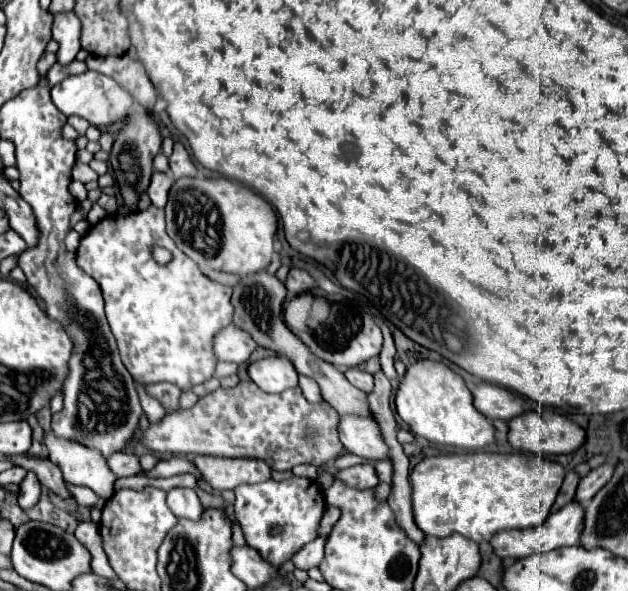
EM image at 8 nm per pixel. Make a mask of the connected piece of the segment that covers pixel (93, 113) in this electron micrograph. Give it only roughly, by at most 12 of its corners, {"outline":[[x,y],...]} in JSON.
{"outline":[[93,70],[53,86],[65,116],[123,124],[135,98]]}

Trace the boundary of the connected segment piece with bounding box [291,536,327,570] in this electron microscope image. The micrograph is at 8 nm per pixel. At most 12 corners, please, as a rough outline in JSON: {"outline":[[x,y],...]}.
{"outline":[[325,536],[305,544],[291,558],[301,570],[319,566],[325,556]]}

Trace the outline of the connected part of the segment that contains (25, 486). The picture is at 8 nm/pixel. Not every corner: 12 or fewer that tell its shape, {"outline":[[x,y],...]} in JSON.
{"outline":[[33,472],[21,482],[19,506],[29,510],[39,504],[41,484]]}

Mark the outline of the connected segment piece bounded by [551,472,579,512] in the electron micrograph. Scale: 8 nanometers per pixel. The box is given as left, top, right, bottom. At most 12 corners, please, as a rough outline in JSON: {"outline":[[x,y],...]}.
{"outline":[[569,472],[561,484],[551,512],[575,498],[579,476]]}

